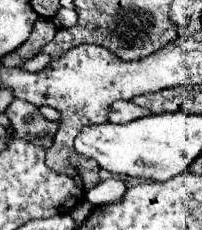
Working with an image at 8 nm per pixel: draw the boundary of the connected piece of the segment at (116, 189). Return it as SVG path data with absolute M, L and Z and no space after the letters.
M108 178L108 180L98 182L94 188L90 188L90 190L86 192L86 198L88 198L94 206L100 206L100 204L112 204L112 202L122 200L124 192L126 192L126 184L124 184L122 180Z

